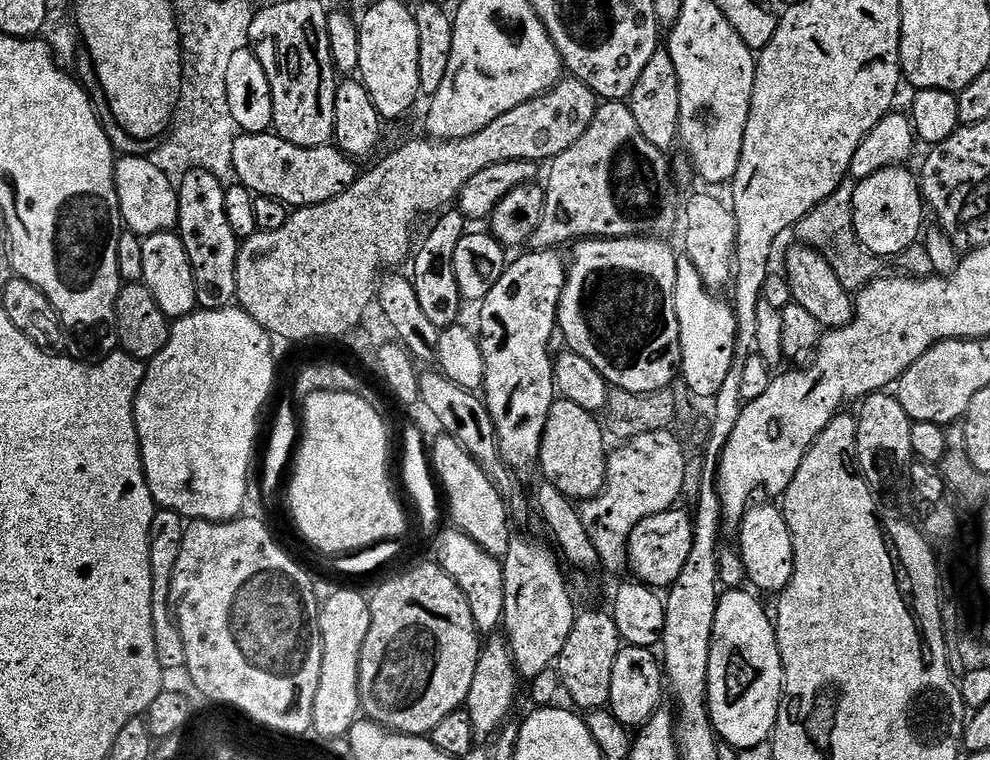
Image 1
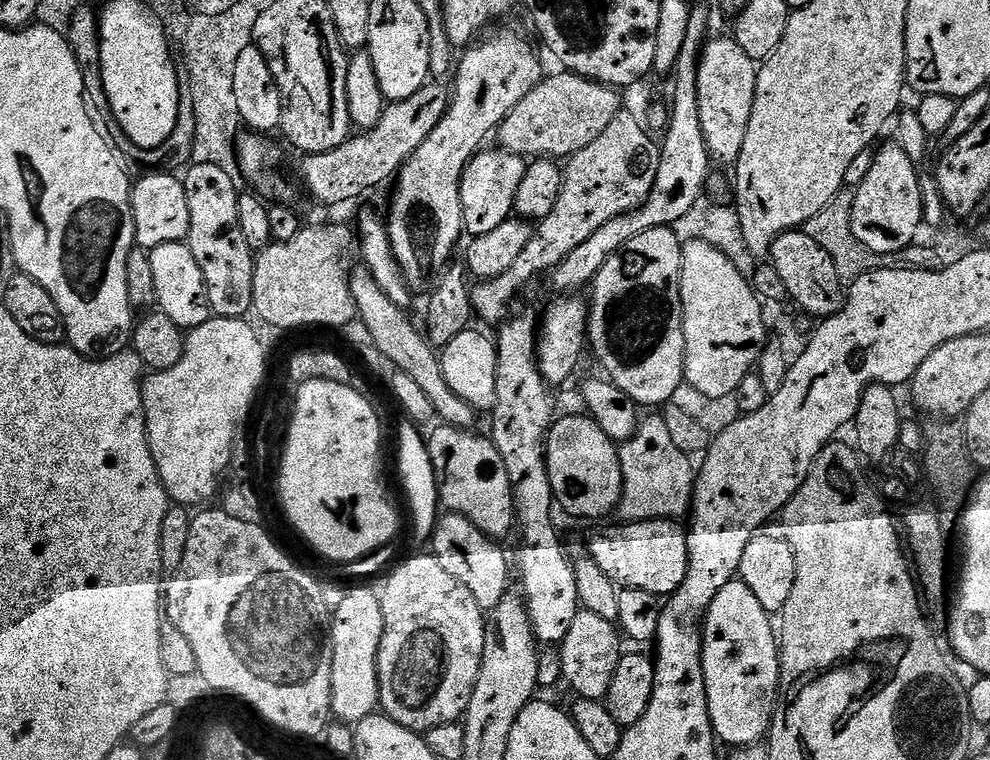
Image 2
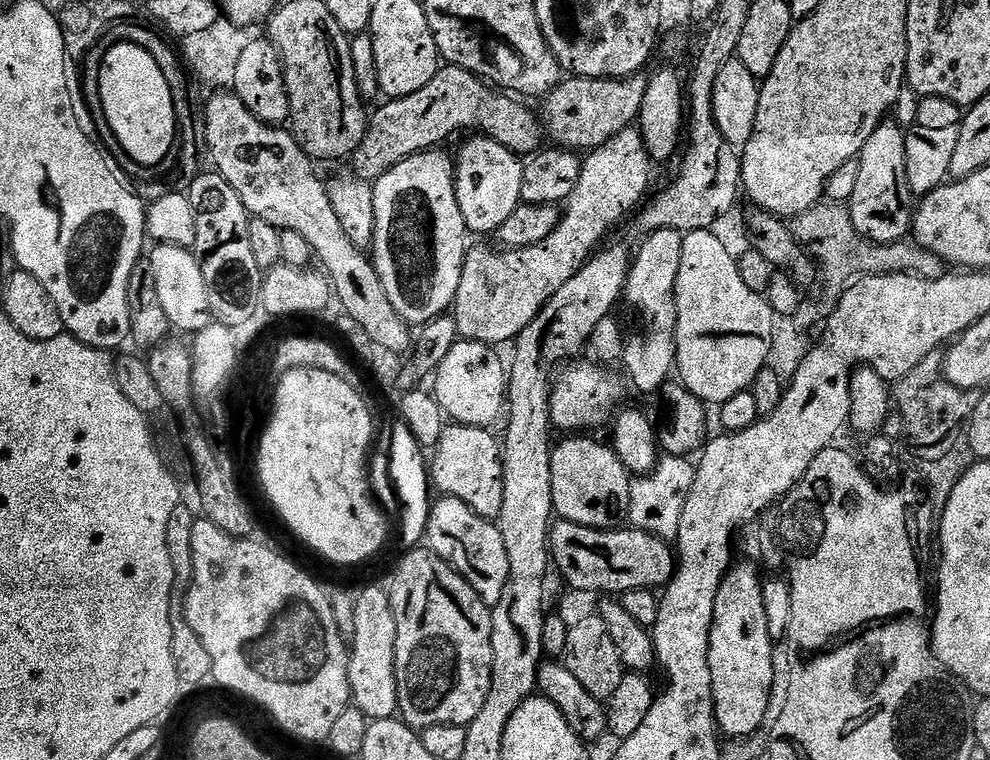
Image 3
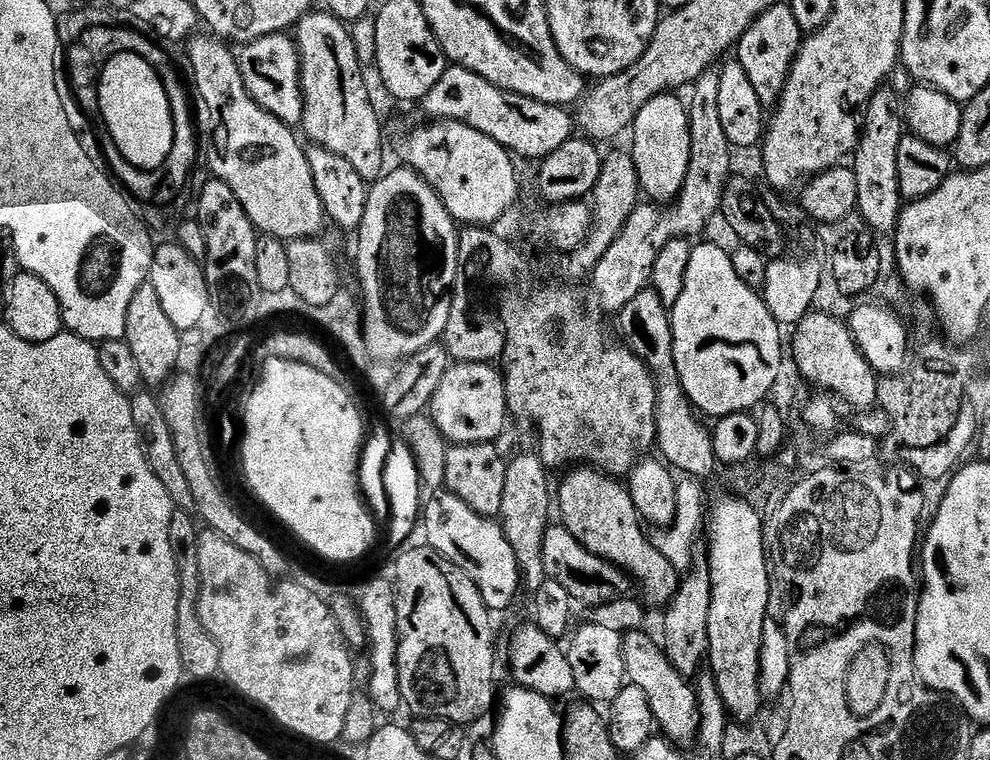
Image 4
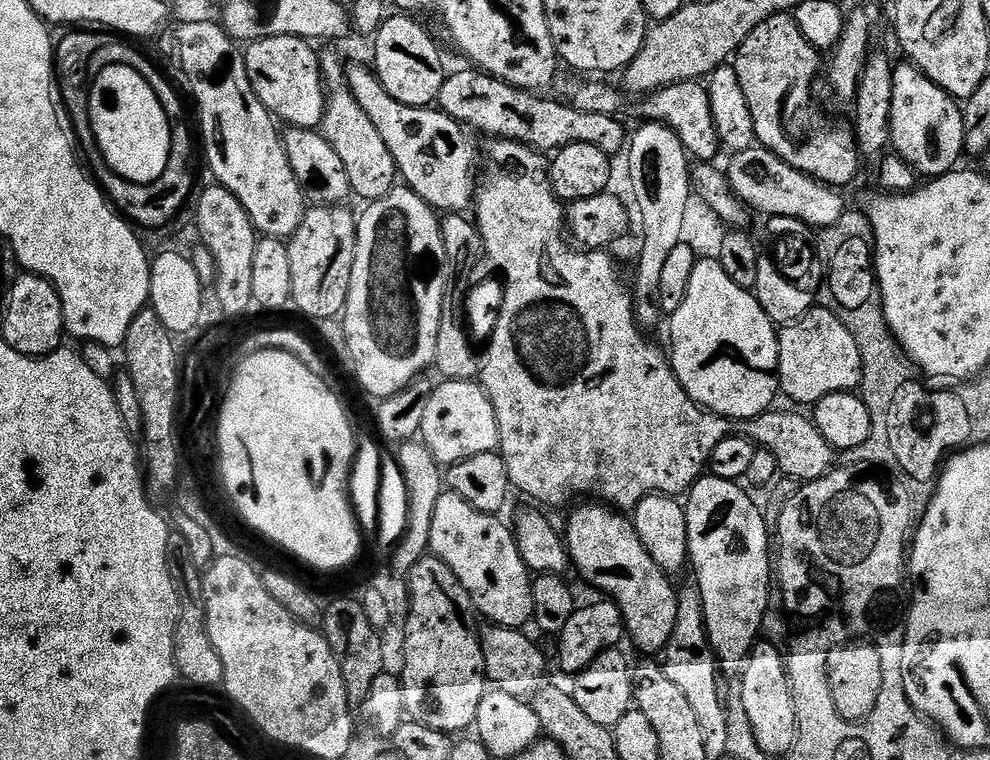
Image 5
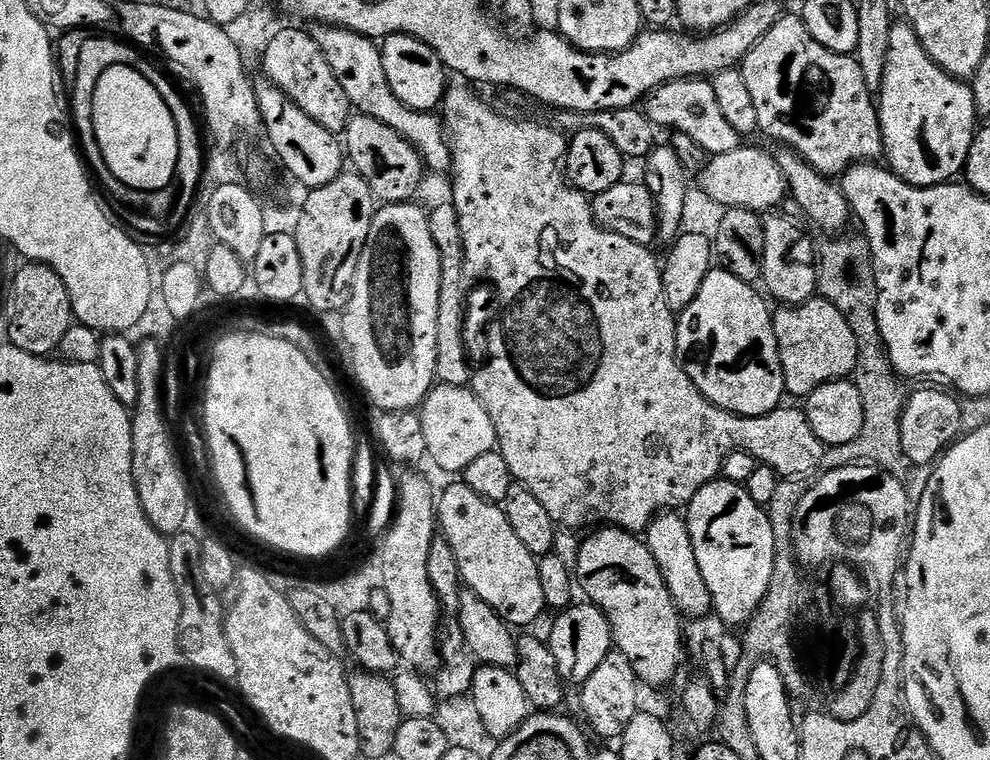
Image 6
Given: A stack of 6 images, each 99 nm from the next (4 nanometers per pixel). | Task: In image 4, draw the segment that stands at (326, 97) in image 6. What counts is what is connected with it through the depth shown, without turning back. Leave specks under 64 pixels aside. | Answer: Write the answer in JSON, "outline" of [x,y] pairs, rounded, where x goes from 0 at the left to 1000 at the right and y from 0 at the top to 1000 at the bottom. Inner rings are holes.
{"outline":[[[278,42],[245,59],[240,78],[244,108],[253,129],[257,129],[263,142],[277,150],[277,155],[286,163],[302,164],[307,157],[307,121],[303,116],[303,64],[299,62],[298,51],[286,42]]]}

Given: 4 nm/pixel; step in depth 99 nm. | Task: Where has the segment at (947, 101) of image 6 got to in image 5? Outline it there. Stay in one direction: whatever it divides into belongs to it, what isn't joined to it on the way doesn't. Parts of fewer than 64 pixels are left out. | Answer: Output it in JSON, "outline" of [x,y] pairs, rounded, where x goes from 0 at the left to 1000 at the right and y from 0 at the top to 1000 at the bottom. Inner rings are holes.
{"outline":[[[916,83],[904,86],[900,188],[930,233],[955,232],[969,217],[966,214],[970,205],[975,204],[973,141],[957,116],[951,116],[936,95],[924,83]]]}

